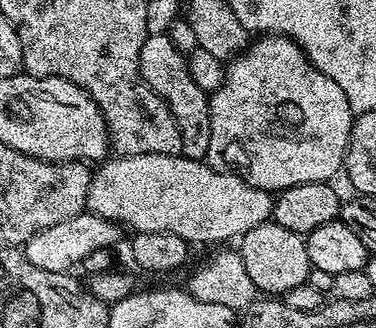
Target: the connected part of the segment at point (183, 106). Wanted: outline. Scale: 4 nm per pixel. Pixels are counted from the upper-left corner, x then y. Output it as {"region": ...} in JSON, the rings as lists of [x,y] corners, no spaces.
{"region":[[[147,35],[144,46],[140,46],[140,74],[150,89],[166,103],[172,118],[176,118],[182,139],[181,155],[190,160],[205,161],[208,142],[212,138],[210,96],[193,81],[187,57],[179,48],[172,46],[168,35]]]}

